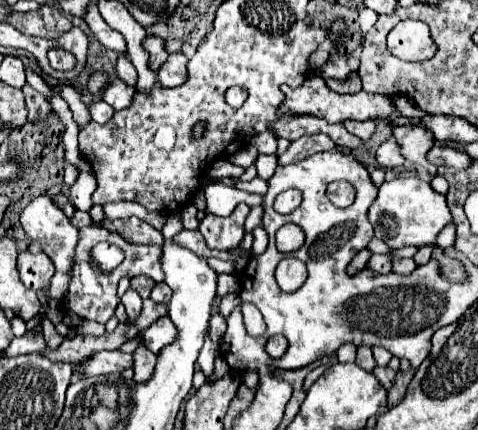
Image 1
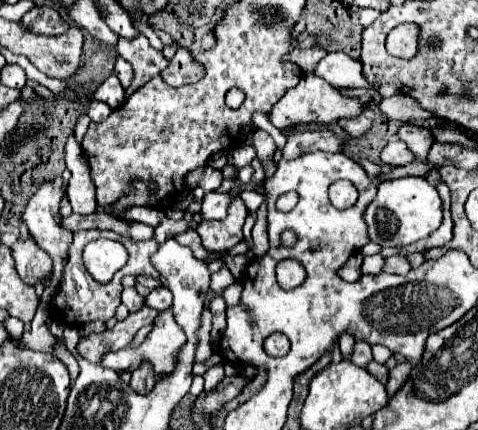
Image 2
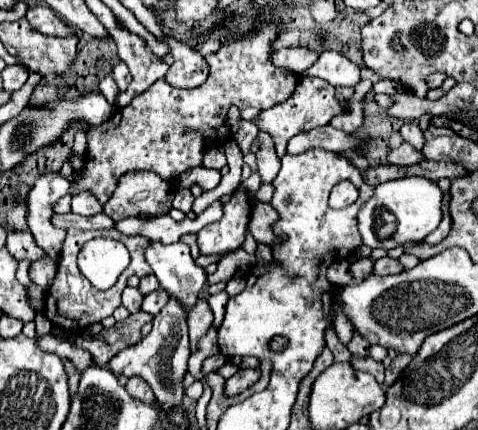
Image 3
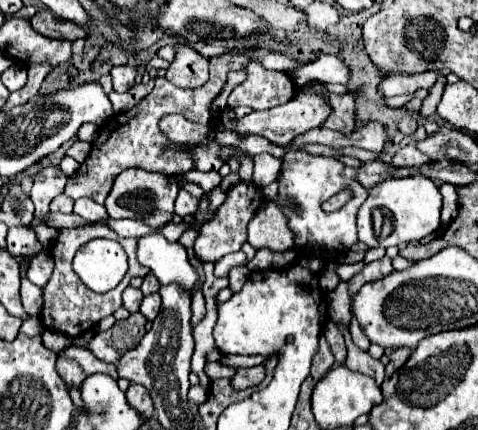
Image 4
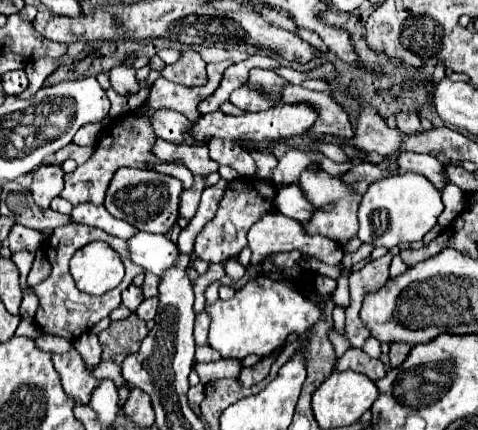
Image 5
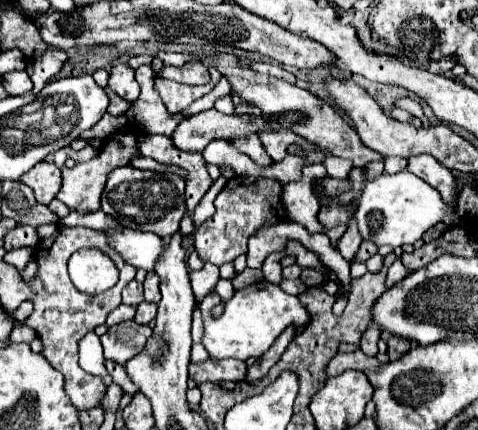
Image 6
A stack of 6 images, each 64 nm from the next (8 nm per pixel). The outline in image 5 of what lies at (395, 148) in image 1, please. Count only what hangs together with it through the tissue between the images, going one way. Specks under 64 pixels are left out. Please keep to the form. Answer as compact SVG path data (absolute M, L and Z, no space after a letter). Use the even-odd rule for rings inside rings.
M400 154L398 156L398 164L400 170L404 172L414 172L414 174L422 174L424 178L428 178L438 190L444 190L444 186L448 184L448 176L446 176L446 168L444 164L440 164L434 156L430 154Z

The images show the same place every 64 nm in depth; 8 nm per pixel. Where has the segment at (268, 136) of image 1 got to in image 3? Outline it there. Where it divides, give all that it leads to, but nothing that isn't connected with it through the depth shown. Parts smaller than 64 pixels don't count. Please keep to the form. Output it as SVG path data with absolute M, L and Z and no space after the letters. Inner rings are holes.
M266 142L258 150L258 154L256 154L256 166L258 166L258 174L262 178L262 184L270 184L276 178L276 174L280 170L280 158L278 158L272 142L270 144Z

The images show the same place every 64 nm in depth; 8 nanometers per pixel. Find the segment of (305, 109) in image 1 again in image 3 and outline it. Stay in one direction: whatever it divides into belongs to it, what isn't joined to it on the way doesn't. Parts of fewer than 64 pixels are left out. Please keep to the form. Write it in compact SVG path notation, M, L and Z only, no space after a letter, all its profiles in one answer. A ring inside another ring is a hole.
M302 78L302 80L298 80L296 92L284 104L276 104L268 110L262 110L254 118L254 124L258 126L260 132L266 132L272 136L272 140L276 144L276 154L282 158L286 154L286 144L292 136L296 136L300 132L308 132L318 126L326 126L332 120L332 116L336 116L340 112L344 112L344 108L334 94L334 86L330 86L328 82L324 82L320 78Z

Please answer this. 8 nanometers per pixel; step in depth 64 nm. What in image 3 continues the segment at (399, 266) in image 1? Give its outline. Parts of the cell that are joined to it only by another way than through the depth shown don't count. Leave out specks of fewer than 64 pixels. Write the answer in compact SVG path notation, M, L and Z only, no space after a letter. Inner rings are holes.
M384 256L384 258L376 260L374 266L372 266L372 274L380 274L380 276L392 274L392 272L402 272L402 270L404 268L400 268L400 264L396 264L396 260L390 258L390 256Z

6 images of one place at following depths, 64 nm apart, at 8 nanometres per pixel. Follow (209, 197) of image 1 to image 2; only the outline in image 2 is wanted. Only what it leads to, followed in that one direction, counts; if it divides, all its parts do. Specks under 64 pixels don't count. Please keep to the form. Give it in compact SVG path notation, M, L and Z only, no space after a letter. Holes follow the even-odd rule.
M208 192L202 200L202 220L222 220L226 216L228 202L232 202L230 194L220 194L220 192ZM240 192L238 196L244 200L244 204L250 212L256 212L260 208L260 204L264 202L264 196L260 192Z

